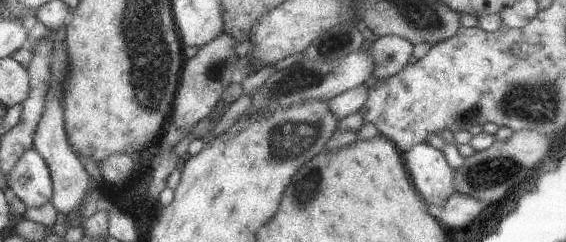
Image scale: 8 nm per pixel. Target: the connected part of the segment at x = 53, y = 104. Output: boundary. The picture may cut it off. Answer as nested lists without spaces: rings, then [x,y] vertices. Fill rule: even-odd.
[[[55,41],[53,51],[51,51],[51,63],[49,63],[51,81],[49,81],[49,89],[45,93],[45,105],[43,105],[41,117],[32,135],[32,147],[43,158],[53,181],[54,193],[51,205],[53,205],[56,212],[59,211],[65,216],[67,216],[67,213],[73,213],[85,201],[87,189],[91,191],[91,187],[89,187],[91,183],[88,183],[90,178],[67,143],[65,135],[63,107],[61,107],[61,81],[65,77],[67,65],[69,63],[65,61],[61,41]]]

